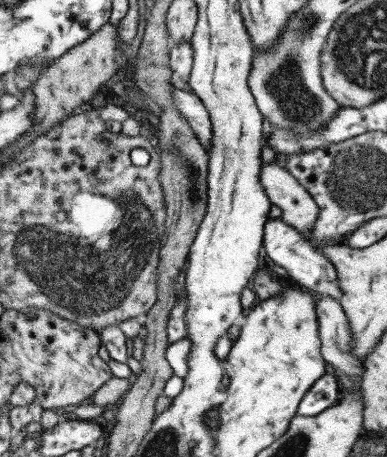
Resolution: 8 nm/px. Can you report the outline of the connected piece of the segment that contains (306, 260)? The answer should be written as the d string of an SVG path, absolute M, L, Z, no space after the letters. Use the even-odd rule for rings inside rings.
M268 218L265 222L262 246L268 263L276 264L285 269L287 282L304 290L312 290L333 299L339 300L342 296L335 266L331 265L329 259L325 255L321 255L320 251L313 244L309 243L303 235L290 225L283 223L280 218Z

